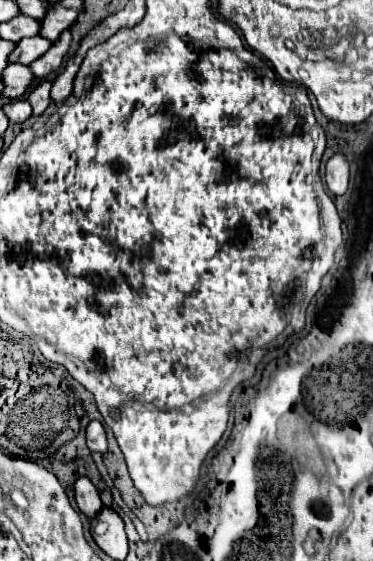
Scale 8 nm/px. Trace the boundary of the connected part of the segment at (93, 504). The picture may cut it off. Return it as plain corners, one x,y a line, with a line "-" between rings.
78,478
78,482
74,484
74,494
76,494
76,502
80,512
84,512
90,520
98,516
98,512
104,508
102,500
100,500
100,492
98,488
92,484
90,478

